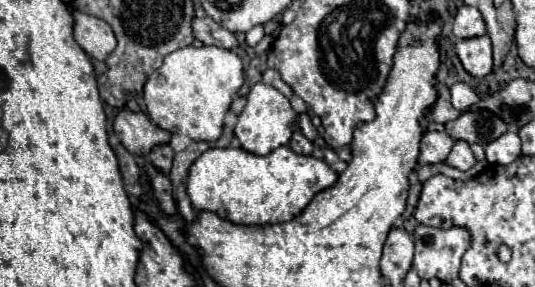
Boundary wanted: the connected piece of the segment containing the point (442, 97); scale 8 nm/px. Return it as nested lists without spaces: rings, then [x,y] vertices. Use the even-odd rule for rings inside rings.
[[[435,84],[435,88],[437,88],[439,96],[437,96],[435,104],[431,106],[427,118],[429,118],[429,120],[435,120],[435,122],[441,122],[441,124],[445,124],[445,122],[449,122],[449,120],[455,120],[461,112],[457,112],[457,110],[451,106],[449,88],[445,88],[445,86],[441,86],[441,84]]]

